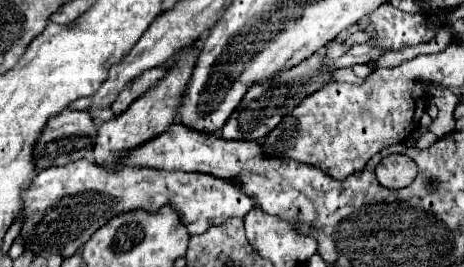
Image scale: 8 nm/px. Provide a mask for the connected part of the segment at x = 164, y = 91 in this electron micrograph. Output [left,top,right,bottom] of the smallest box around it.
[93,47,197,169]

